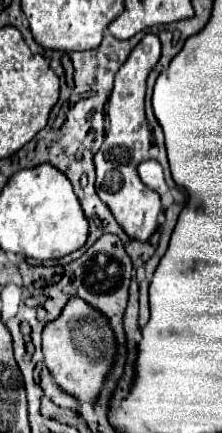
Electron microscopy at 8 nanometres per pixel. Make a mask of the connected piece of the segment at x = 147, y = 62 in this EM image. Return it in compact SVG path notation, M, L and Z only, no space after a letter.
M147 33L135 45L123 67L117 71L115 85L107 101L109 129L101 149L95 155L97 195L103 203L107 203L107 207L111 209L123 231L135 241L149 241L149 237L157 229L157 217L161 213L161 197L153 189L149 189L137 175L139 163L149 159L149 149L151 149L151 129L147 125L145 107L143 107L145 81L151 69L157 65L159 57L161 57L161 41L157 35Z

